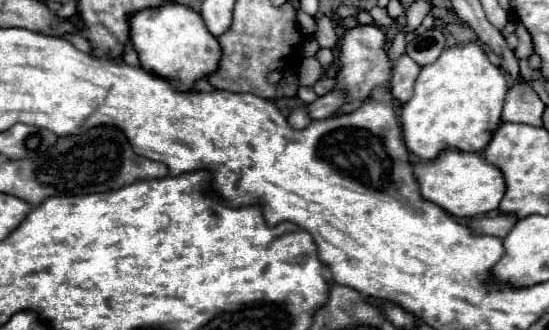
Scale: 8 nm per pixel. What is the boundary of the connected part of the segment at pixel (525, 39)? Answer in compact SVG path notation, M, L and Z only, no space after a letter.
M517 23L517 37L519 37L519 45L515 49L515 57L527 59L533 53L533 47L531 47L531 35L527 33L527 29L521 23Z

